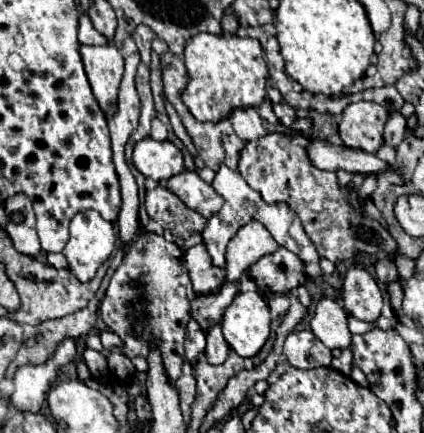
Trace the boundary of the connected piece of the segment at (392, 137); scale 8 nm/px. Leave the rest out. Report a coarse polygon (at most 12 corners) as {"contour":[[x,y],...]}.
{"contour":[[391,112],[383,144],[397,148],[405,138],[405,118]]}

